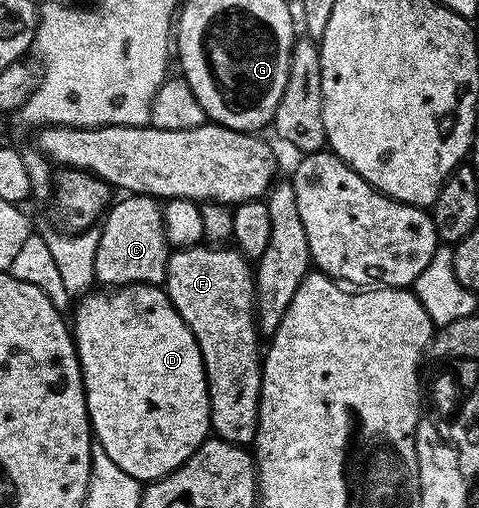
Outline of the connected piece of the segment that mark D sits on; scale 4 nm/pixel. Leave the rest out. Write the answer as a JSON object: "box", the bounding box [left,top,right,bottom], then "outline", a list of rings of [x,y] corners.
{"box":[71,284,211,484],"outline":[[[135,284],[134,286],[119,286],[110,289],[105,294],[89,292],[80,299],[81,303],[72,311],[71,333],[73,341],[77,344],[77,359],[81,365],[81,379],[85,385],[85,403],[89,413],[89,425],[93,428],[93,437],[96,442],[103,444],[103,452],[123,468],[123,472],[135,476],[143,484],[157,481],[158,478],[166,478],[171,471],[178,468],[189,459],[195,451],[201,447],[206,438],[210,437],[211,427],[209,425],[209,385],[205,379],[205,365],[203,356],[199,352],[199,344],[187,328],[185,321],[179,316],[174,308],[173,301],[165,293],[161,286],[148,286],[147,284]]]}

